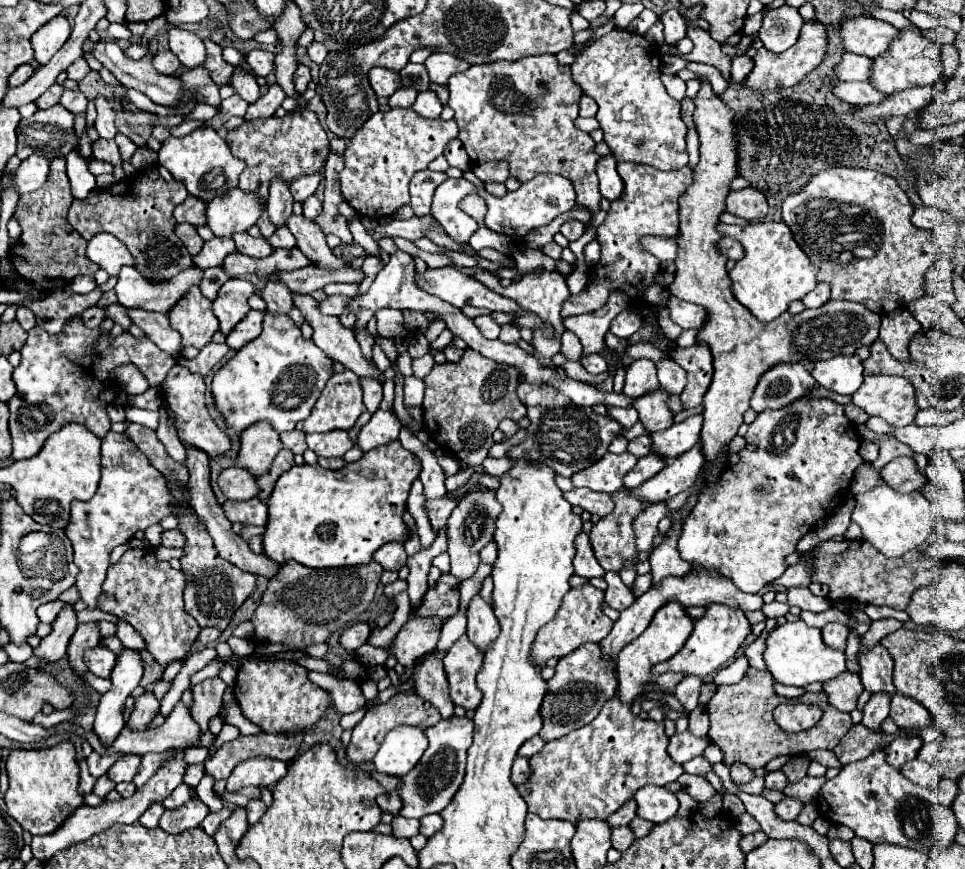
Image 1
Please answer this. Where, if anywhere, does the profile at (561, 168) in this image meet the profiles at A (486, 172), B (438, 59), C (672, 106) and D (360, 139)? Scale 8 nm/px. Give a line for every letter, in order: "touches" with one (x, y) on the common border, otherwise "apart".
A: touches (495, 160)
B: touches (457, 72)
C: touches (574, 80)
D: touches (457, 126)

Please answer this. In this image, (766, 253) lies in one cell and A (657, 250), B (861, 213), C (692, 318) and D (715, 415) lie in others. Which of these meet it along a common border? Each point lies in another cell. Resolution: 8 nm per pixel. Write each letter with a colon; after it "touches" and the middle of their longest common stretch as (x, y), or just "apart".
A: apart
B: touches (802, 249)
C: apart
D: touches (746, 307)

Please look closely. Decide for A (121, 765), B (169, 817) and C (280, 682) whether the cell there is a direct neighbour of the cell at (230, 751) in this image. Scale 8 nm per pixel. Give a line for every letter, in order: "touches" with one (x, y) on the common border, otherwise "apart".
A: apart
B: apart
C: touches (283, 732)

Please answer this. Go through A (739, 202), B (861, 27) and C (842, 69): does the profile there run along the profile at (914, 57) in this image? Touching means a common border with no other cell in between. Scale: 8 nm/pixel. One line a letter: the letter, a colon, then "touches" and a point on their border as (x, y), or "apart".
A: apart
B: touches (888, 46)
C: touches (870, 69)

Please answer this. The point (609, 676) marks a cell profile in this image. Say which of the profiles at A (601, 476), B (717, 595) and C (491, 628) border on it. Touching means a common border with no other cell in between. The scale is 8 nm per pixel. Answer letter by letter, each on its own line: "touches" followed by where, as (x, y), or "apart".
A: apart
B: touches (602, 651)
C: apart

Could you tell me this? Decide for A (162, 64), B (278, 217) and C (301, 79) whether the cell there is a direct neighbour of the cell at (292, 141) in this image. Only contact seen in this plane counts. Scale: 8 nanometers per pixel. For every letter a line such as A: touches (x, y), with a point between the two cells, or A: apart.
A: apart
B: touches (270, 182)
C: apart

